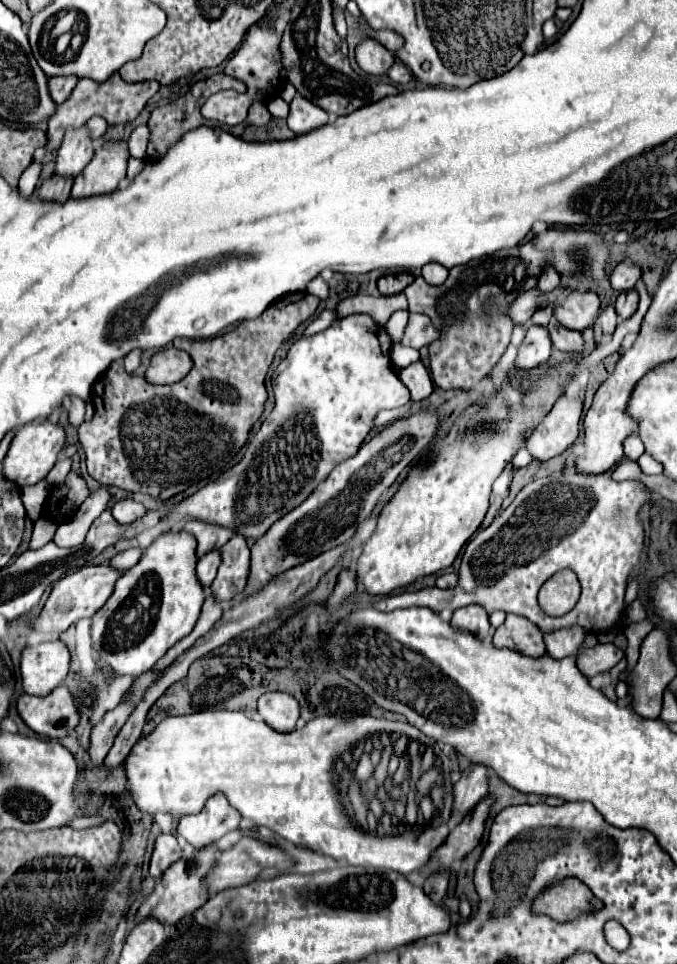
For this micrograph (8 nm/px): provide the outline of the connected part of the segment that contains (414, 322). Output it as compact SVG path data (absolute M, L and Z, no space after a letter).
M411 313L409 315L409 325L405 329L405 335L403 335L403 345L409 345L409 347L425 347L433 341L437 341L441 337L441 333L435 329L435 325L429 321L427 315L417 315L417 313Z

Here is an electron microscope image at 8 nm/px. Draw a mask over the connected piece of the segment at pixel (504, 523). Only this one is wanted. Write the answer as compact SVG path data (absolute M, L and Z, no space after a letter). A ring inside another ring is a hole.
M557 475L557 477L545 477L537 479L529 485L525 485L515 501L503 509L493 523L475 533L471 541L465 547L461 569L459 569L459 581L451 589L421 589L417 593L401 593L391 595L381 601L377 601L373 607L379 611L393 611L399 607L429 607L433 611L443 609L461 609L465 605L481 605L487 613L493 611L505 611L515 613L531 623L535 623L543 633L553 633L559 629L567 629L573 625L583 627L585 631L599 635L607 633L611 629L617 629L625 617L625 589L629 573L639 565L643 543L645 543L645 531L643 521L639 519L641 505L649 499L643 485L639 481L615 481L607 475ZM561 569L573 569L581 583L581 599L577 605L565 613L563 617L549 617L537 603L537 593L541 585L557 571Z

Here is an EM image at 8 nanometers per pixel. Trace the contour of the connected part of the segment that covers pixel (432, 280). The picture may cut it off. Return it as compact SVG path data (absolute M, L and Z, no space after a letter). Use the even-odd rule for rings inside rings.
M429 263L421 269L421 275L429 285L441 285L447 279L447 269L439 263Z

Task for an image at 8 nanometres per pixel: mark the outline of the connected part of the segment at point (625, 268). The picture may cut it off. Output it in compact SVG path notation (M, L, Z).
M619 263L611 273L611 287L615 291L629 291L635 287L635 283L641 279L641 267L635 263Z

